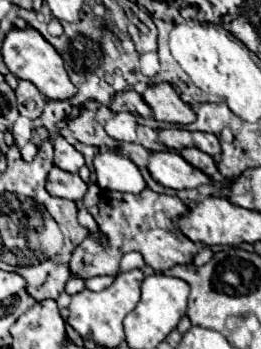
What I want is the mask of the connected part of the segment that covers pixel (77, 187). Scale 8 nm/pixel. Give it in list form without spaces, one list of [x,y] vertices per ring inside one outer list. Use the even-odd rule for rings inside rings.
[[[53,167],[53,171],[49,173],[47,187],[51,195],[71,199],[71,201],[83,199],[87,191],[87,183],[77,173],[67,173],[67,171],[61,171],[59,167]]]

